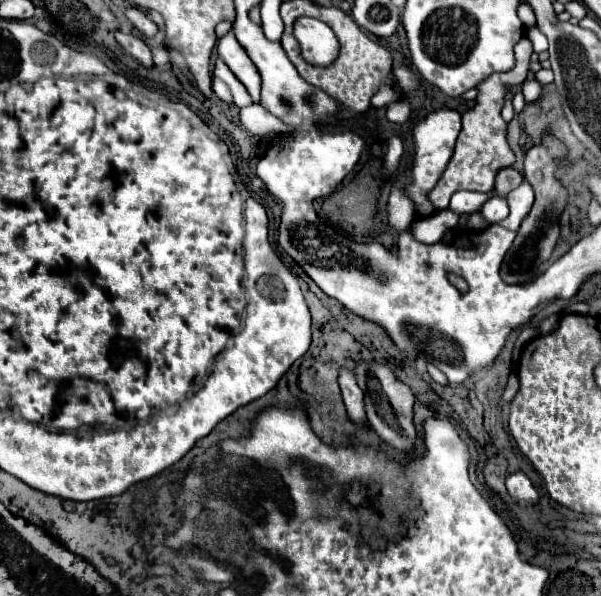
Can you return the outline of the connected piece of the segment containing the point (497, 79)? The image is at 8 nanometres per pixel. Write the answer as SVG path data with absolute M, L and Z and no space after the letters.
M522 37L516 47L516 65L514 69L506 71L506 73L494 73L490 75L486 81L482 81L478 85L478 97L476 97L476 105L466 111L462 115L462 131L458 135L456 141L456 149L454 149L454 157L450 159L446 173L442 175L442 179L436 183L436 187L428 193L430 203L436 209L446 209L450 203L450 197L458 191L458 189L476 189L476 191L490 191L494 187L494 179L498 175L498 171L502 167L508 167L514 163L514 153L506 141L506 127L508 123L500 117L500 109L504 103L504 95L510 89L510 85L522 85L528 77L530 71L530 55L532 55L532 45L530 39Z

